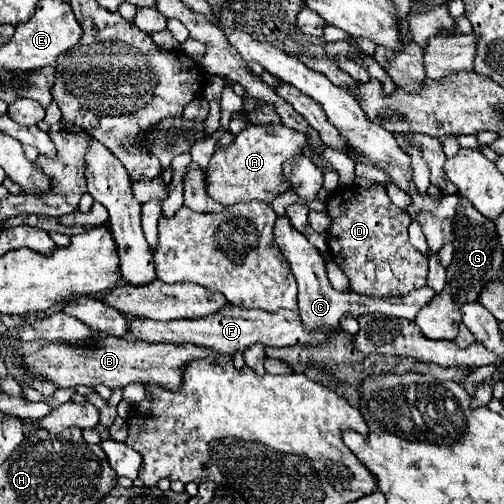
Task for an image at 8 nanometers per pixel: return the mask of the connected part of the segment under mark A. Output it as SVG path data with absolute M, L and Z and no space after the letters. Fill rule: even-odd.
M252 125L236 135L234 145L224 151L216 151L210 167L206 169L208 195L224 207L240 201L272 201L276 195L288 191L292 185L284 175L284 163L296 161L304 153L306 135L288 127Z

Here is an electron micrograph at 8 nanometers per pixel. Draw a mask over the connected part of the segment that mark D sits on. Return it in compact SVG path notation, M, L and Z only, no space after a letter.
M384 185L338 187L326 201L326 211L334 219L328 231L328 247L334 261L350 279L350 289L360 295L394 297L408 295L426 285L428 259L410 245L408 225L410 215L398 209Z

